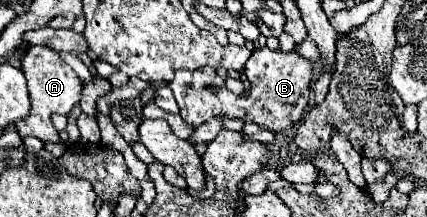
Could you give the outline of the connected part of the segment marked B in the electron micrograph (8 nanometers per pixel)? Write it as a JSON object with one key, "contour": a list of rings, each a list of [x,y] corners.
{"contour":[[[256,48],[248,60],[248,80],[250,94],[237,96],[227,89],[226,83],[215,68],[206,66],[198,70],[176,70],[170,88],[180,106],[180,116],[190,126],[200,126],[210,118],[238,118],[246,124],[258,124],[274,134],[284,132],[294,126],[308,104],[312,62],[304,60],[296,52],[274,52],[270,48]]]}

